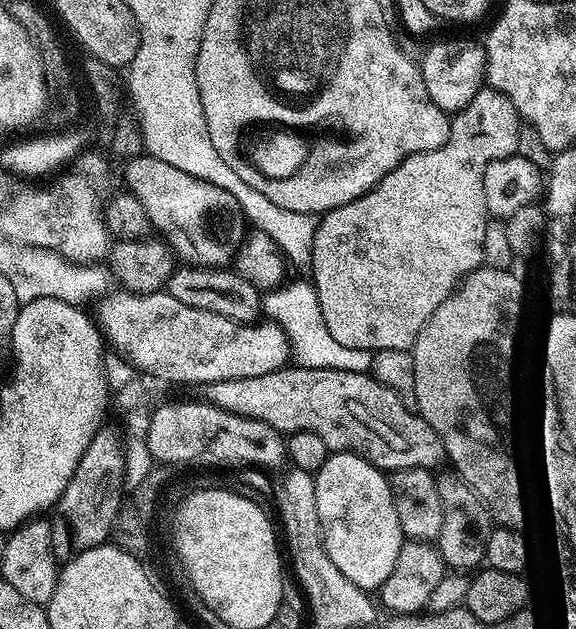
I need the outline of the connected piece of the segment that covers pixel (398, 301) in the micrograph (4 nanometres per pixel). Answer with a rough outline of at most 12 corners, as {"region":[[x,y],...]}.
{"region":[[482,88],[437,149],[320,214],[343,347],[412,350],[482,268],[483,171],[523,122]]}

